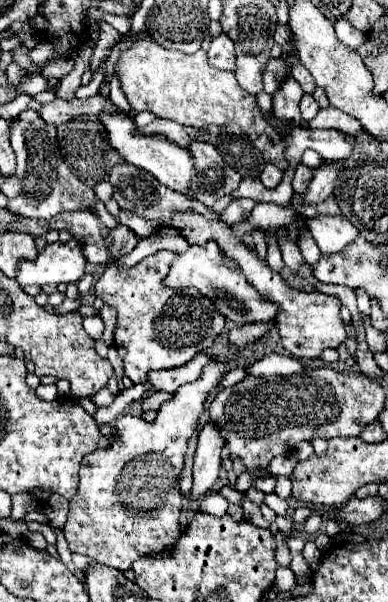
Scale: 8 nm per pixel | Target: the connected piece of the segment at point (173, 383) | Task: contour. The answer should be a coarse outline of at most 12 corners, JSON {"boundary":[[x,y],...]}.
{"boundary":[[209,353],[195,355],[185,367],[149,373],[157,391],[175,393],[177,387],[201,377],[215,359]]}

